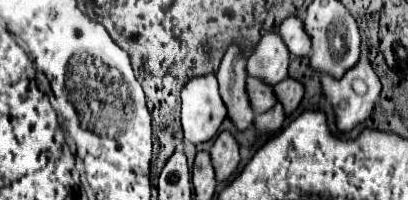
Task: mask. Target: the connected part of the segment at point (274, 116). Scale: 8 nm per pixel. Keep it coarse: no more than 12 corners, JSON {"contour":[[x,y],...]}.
{"contour":[[277,104],[255,116],[257,130],[275,132],[287,114]]}

